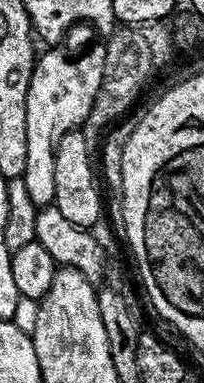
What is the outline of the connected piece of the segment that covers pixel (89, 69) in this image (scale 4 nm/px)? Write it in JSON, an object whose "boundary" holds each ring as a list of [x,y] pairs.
{"boundary":[[[99,42],[90,52],[72,60],[57,46],[36,57],[29,79],[27,106],[27,166],[23,183],[29,200],[36,206],[52,205],[55,198],[55,150],[68,132],[80,129],[101,95],[105,69],[105,44]]]}

